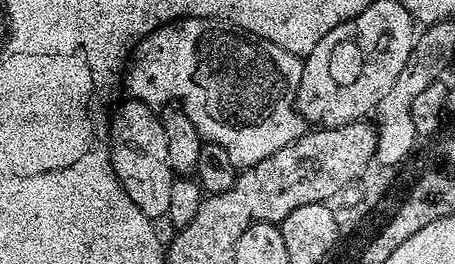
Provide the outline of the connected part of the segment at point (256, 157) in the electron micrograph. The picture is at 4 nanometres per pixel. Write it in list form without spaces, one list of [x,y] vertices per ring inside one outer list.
[[[179,18],[176,22],[168,22],[167,25],[160,26],[158,30],[152,30],[146,38],[138,42],[127,63],[127,69],[124,71],[123,86],[124,89],[129,89],[128,97],[130,99],[145,102],[148,106],[161,108],[166,104],[176,104],[187,116],[187,120],[191,120],[191,124],[195,124],[195,128],[205,142],[214,142],[221,148],[225,148],[230,154],[231,164],[237,168],[244,168],[251,164],[259,164],[259,160],[267,160],[267,156],[271,156],[271,152],[279,152],[279,148],[290,146],[294,140],[306,133],[306,123],[296,108],[302,65],[302,59],[298,55],[279,48],[279,44],[264,42],[262,38],[257,38],[254,34],[230,28],[224,21],[215,18]]]

